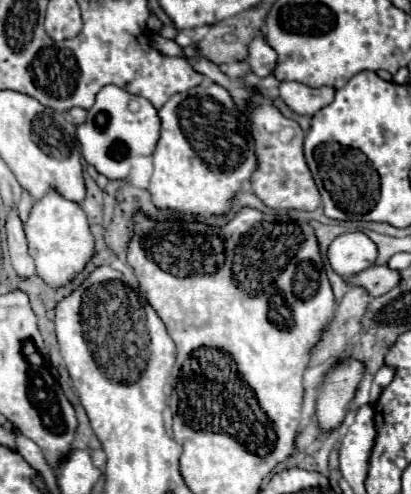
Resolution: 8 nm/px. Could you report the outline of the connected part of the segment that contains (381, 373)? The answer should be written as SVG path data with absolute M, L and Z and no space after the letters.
M383 365L377 373L375 373L375 377L373 377L373 385L371 385L371 405L375 405L375 401L379 399L379 395L381 395L381 391L393 381L393 377L395 377L395 367L391 367L391 365Z

